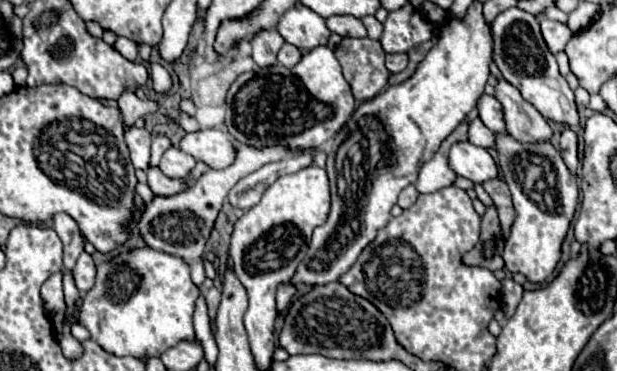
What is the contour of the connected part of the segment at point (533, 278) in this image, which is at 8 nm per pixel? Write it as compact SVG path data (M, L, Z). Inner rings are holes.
M495 133L495 151L497 151L497 165L499 165L499 171L503 173L503 179L505 183L509 185L511 189L511 197L513 197L513 207L515 207L515 221L511 225L511 237L507 239L507 245L505 245L505 253L503 253L503 259L505 259L505 269L511 271L511 273L523 273L531 283L543 283L553 271L555 271L555 265L561 257L561 243L567 235L567 229L571 225L571 219L573 219L573 213L575 213L575 207L579 203L579 189L577 189L577 183L575 183L575 177L569 173L569 169L565 167L559 151L553 147L551 141L541 141L541 143L521 143L517 139L513 139L511 135L507 133ZM523 151L529 151L529 153L537 153L537 155L543 155L547 157L553 167L555 167L555 173L557 173L557 191L559 191L559 209L555 211L547 211L545 207L541 207L539 203L535 203L533 199L529 199L521 185L517 183L515 179L515 173L513 169L509 167L513 157L523 153Z

